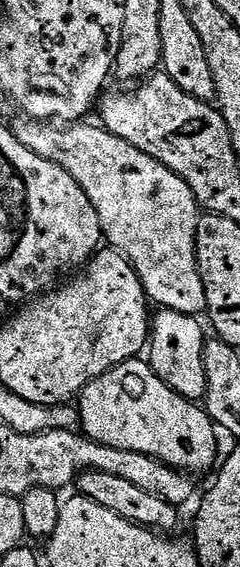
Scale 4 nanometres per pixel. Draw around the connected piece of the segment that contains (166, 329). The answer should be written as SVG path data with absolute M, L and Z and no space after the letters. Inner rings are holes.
M165 309L152 319L152 334L148 339L148 362L154 371L176 393L191 401L198 401L207 394L204 338L199 320L193 315Z

